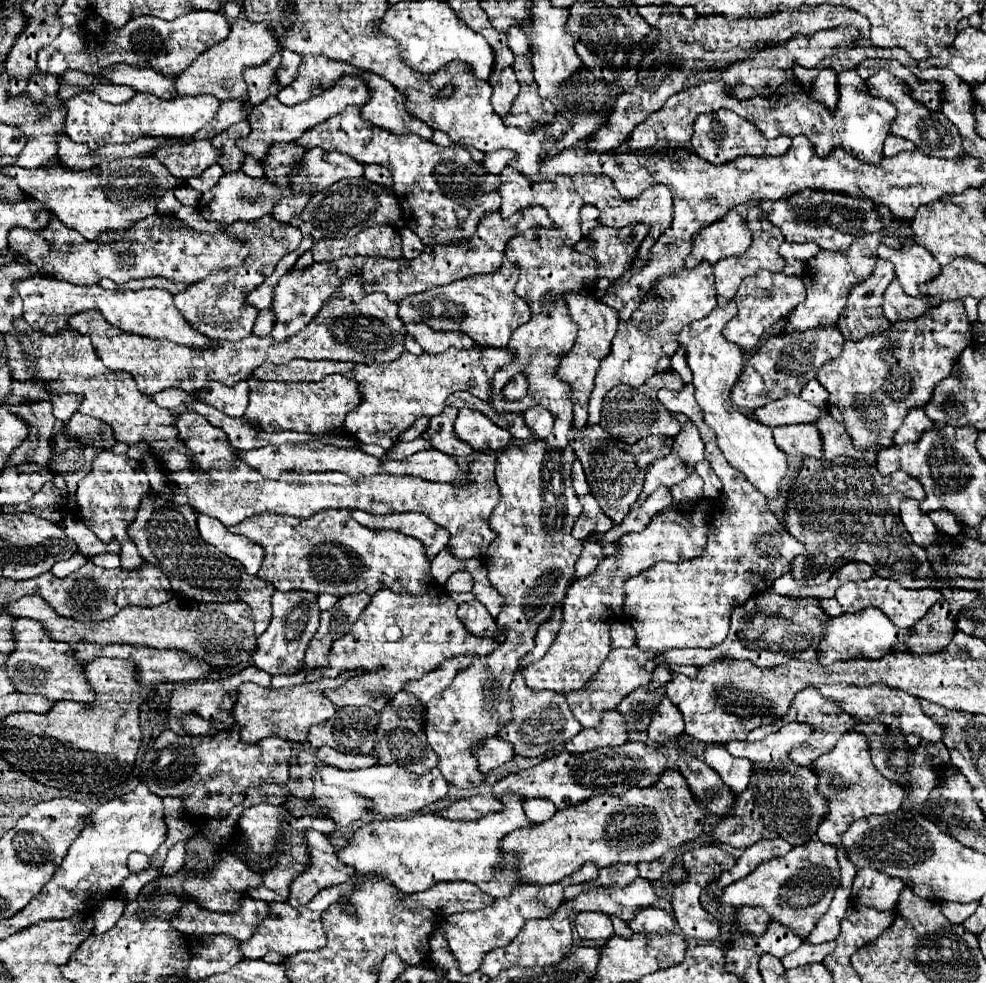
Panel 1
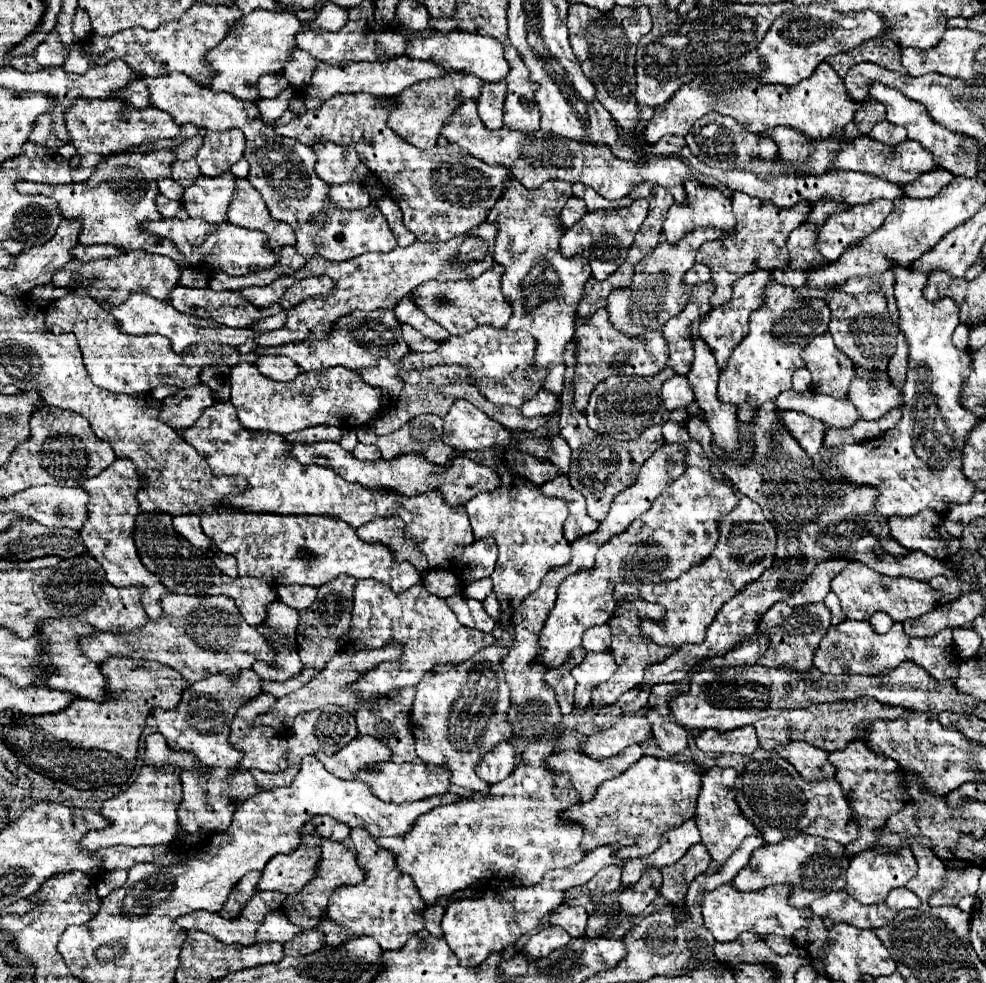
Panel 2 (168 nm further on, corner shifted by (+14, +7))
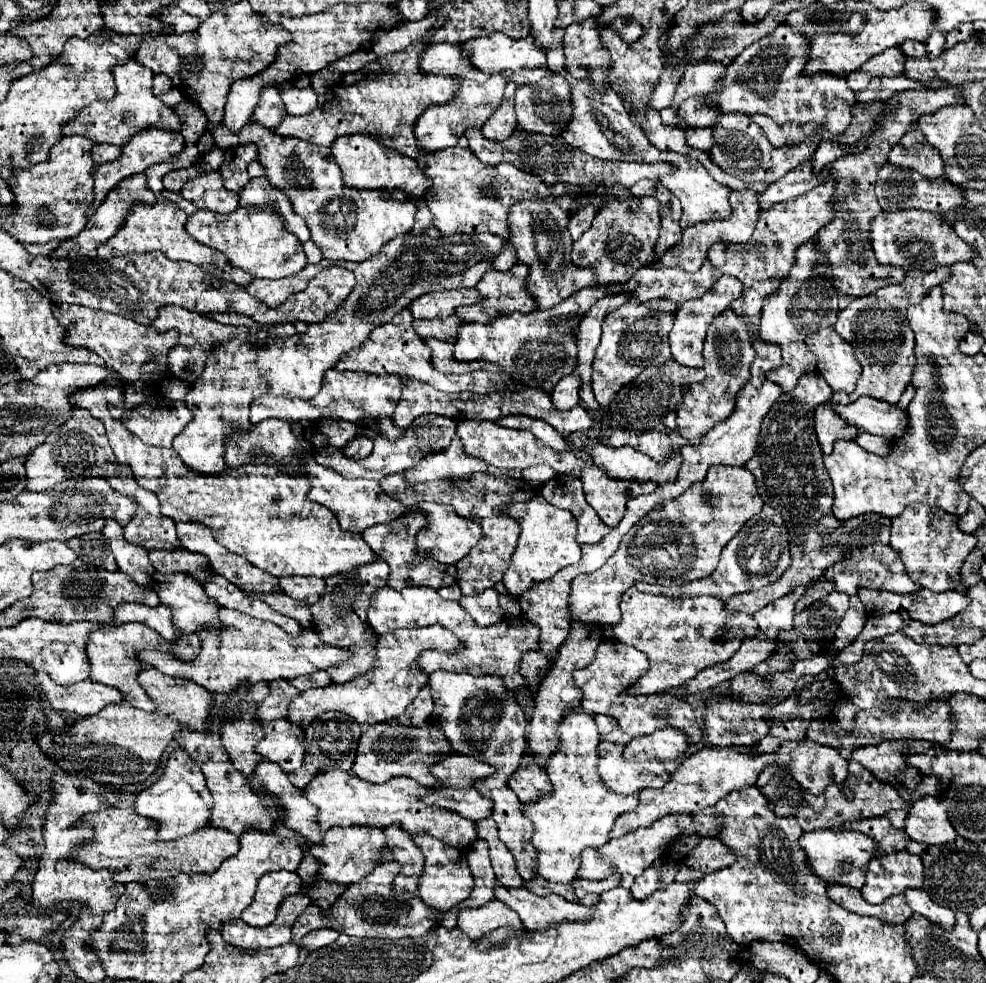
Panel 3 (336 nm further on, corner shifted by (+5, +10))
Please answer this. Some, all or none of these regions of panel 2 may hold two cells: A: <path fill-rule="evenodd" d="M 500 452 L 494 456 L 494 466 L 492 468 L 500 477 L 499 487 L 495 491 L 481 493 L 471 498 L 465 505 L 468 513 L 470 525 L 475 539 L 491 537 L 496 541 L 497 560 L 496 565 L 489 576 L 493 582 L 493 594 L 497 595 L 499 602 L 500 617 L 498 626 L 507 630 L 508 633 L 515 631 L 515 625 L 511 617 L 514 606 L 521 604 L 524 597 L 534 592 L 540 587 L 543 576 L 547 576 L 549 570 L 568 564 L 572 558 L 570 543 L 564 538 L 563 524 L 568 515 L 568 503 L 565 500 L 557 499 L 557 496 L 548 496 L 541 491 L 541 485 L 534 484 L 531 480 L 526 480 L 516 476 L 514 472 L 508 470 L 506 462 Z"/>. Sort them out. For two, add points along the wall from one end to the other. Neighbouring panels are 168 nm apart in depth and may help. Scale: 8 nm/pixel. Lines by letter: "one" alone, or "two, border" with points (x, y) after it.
A: one

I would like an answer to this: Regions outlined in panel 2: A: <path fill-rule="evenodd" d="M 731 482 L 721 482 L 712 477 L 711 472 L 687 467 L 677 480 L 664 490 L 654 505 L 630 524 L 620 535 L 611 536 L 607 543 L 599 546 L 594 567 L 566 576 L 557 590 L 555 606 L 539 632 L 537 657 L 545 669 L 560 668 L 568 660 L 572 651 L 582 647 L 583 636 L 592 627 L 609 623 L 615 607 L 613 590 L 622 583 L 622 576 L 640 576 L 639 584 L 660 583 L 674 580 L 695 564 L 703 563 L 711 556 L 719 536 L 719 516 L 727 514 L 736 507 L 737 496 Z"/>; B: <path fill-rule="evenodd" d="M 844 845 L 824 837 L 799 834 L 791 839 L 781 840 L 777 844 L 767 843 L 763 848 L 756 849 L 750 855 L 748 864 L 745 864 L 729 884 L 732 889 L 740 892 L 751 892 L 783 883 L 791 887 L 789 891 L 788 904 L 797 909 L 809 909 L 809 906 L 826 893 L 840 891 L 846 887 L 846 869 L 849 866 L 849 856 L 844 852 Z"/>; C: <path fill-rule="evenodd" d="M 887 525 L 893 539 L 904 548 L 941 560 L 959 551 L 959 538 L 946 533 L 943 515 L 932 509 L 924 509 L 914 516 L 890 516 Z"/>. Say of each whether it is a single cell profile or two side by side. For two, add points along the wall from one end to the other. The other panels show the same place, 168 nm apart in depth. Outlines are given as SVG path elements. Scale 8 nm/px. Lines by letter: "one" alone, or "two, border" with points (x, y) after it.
A: one
B: one
C: one

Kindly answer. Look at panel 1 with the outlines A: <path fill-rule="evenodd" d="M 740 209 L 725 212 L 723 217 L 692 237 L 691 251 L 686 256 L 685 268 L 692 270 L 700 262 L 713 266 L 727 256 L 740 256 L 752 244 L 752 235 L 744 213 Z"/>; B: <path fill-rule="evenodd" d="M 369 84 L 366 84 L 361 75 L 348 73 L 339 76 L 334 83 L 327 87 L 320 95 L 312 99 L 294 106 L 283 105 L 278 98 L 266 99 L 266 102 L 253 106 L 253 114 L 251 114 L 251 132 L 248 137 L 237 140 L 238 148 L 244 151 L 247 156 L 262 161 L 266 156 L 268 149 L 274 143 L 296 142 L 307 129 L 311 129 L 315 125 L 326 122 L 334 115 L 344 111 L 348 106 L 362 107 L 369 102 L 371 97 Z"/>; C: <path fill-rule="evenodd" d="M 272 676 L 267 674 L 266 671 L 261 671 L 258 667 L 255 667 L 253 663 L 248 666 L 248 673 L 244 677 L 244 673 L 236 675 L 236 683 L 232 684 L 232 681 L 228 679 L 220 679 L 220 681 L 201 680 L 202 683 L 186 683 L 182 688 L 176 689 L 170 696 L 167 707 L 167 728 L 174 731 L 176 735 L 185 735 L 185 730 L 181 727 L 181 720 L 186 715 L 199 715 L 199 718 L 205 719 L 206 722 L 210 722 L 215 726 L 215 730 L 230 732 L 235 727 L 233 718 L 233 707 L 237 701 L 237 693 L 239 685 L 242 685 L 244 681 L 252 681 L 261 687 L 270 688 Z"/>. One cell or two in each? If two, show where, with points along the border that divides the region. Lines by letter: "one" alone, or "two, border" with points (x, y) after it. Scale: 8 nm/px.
A: one
B: one
C: one

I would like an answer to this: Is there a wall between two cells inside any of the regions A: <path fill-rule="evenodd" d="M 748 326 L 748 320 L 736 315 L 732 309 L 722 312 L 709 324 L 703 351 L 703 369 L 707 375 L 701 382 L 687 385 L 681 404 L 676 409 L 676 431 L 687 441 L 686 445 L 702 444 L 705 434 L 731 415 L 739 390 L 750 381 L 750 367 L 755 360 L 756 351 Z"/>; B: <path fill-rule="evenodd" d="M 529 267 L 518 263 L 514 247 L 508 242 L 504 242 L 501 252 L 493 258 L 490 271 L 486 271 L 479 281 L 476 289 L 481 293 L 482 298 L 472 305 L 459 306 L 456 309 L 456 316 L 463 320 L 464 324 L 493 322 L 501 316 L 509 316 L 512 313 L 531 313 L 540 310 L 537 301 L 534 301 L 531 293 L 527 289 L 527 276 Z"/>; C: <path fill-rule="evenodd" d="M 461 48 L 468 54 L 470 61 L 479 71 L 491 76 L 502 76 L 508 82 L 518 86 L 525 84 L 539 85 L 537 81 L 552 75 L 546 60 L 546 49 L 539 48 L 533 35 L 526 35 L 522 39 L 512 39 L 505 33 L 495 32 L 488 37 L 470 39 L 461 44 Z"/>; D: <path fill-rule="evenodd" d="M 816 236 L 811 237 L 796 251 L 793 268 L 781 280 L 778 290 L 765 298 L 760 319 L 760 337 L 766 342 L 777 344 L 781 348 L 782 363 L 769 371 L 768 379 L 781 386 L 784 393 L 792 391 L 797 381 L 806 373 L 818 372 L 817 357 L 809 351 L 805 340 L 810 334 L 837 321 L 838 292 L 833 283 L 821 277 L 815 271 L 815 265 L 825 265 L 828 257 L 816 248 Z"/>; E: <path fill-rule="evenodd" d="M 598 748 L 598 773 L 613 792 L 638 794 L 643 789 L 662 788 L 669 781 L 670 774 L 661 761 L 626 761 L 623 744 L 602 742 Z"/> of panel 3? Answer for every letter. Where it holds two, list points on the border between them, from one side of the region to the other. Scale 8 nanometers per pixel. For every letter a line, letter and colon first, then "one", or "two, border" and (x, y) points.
A: one
B: two, border (518, 264), (504, 271), (490, 269)
C: one
D: one
E: one

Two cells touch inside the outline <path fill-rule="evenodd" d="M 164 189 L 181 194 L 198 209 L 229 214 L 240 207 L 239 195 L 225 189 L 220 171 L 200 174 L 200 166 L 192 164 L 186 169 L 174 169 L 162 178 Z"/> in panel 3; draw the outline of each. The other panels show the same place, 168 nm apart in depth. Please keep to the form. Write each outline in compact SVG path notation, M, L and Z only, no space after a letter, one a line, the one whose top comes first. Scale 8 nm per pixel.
M192 164L186 169L174 169L163 176L162 185L164 186L164 189L179 194L181 187L183 187L183 183L188 181L188 178L193 178L196 175L200 175L200 166L198 166L198 164Z
M219 170L188 178L183 183L180 194L198 209L210 209L214 213L229 214L240 207L238 193L225 189Z

